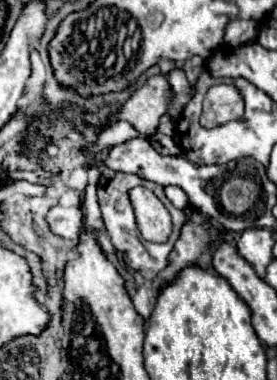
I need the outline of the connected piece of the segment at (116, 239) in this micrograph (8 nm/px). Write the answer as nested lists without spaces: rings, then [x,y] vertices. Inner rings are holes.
[[[102,165],[102,167],[100,167],[100,179],[98,179],[98,193],[96,193],[96,197],[98,197],[98,205],[100,205],[100,209],[102,209],[102,219],[104,219],[106,231],[108,231],[108,235],[110,235],[110,239],[112,239],[114,249],[116,249],[118,253],[122,253],[124,263],[126,263],[128,267],[132,267],[134,271],[138,271],[144,279],[152,279],[152,277],[156,277],[162,269],[166,269],[166,265],[168,265],[168,261],[170,261],[170,253],[172,253],[172,249],[174,249],[174,243],[178,241],[178,233],[180,233],[180,229],[182,229],[182,225],[184,225],[184,215],[182,215],[180,209],[176,209],[176,207],[166,199],[164,187],[162,187],[162,185],[156,185],[156,183],[150,183],[150,181],[138,177],[138,175],[128,175],[128,173],[110,171],[106,165]],[[136,185],[148,187],[148,189],[166,205],[166,209],[170,211],[172,223],[174,223],[174,231],[172,231],[172,235],[170,235],[170,239],[168,239],[166,243],[150,243],[150,241],[146,241],[146,239],[138,233],[138,225],[136,225],[136,219],[134,219],[134,207],[132,207],[132,201],[130,201],[130,195],[128,195],[128,191],[130,191],[132,187],[136,187]]]

